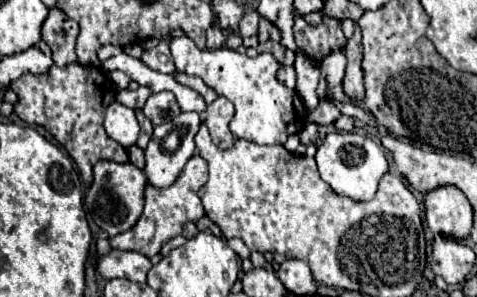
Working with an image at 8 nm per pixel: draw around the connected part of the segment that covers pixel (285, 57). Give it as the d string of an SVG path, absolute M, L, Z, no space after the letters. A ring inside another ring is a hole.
M263 42L263 44L259 44L257 46L257 52L271 52L281 64L293 64L293 60L295 60L295 54L293 52L289 52L287 48L283 48L281 44L277 44L277 42Z

